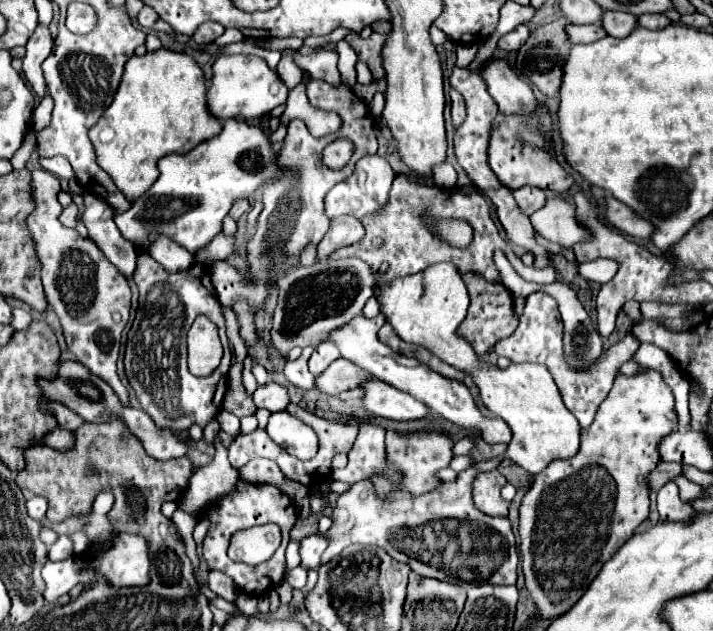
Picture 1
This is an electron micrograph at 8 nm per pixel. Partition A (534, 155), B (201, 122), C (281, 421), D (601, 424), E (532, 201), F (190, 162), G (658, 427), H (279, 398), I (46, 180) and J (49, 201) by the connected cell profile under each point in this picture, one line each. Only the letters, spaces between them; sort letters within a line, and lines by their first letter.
A
B
C
D G
E
F
H
I J

